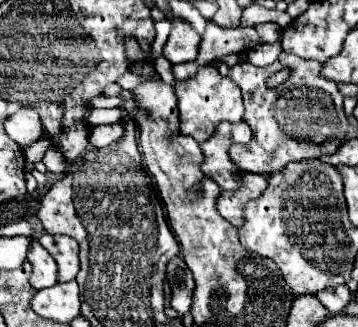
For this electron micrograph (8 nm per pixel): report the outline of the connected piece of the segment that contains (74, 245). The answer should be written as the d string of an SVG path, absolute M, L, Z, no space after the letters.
M42 234L38 242L50 252L50 256L58 264L58 282L74 280L80 270L78 260L78 242L70 236L54 236L54 234Z

